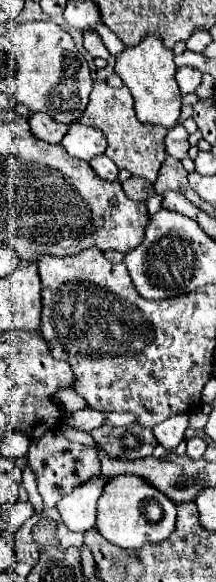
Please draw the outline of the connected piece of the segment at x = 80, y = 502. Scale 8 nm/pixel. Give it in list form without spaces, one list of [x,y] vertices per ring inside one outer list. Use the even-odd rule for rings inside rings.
[[[95,476],[93,480],[77,486],[73,494],[65,496],[57,504],[61,520],[71,532],[87,532],[93,528],[95,506],[97,506],[97,498],[101,496],[101,486],[105,484],[105,480],[107,478]]]

